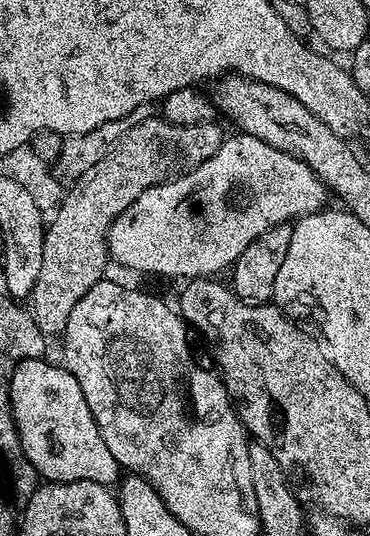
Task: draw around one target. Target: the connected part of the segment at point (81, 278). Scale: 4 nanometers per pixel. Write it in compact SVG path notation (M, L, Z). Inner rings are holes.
M154 115L130 126L86 175L67 186L60 207L55 210L53 217L56 218L47 222L44 231L42 271L38 271L38 283L34 283L30 298L32 318L45 338L59 338L66 323L70 323L74 303L78 303L90 287L105 280L104 268L110 265L108 232L114 219L134 204L142 191L206 163L206 159L222 147L226 136L225 130L220 130L216 124L215 120L210 120L179 125Z

